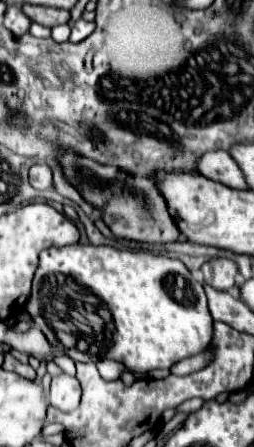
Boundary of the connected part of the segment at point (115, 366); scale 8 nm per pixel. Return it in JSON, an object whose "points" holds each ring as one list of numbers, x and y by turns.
{"points":[[101,359,101,361,97,363,97,369,99,369,101,377,107,379,107,381,111,381,111,379,119,379,121,373,127,371,127,367,125,367,123,363,119,363,119,361,111,361,111,359]]}

